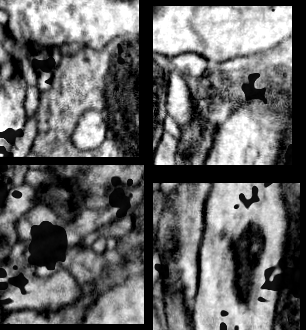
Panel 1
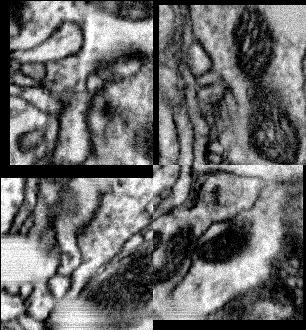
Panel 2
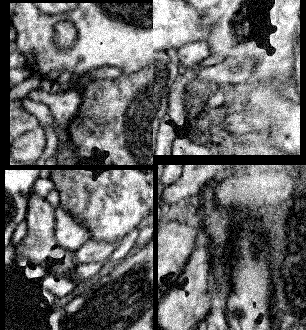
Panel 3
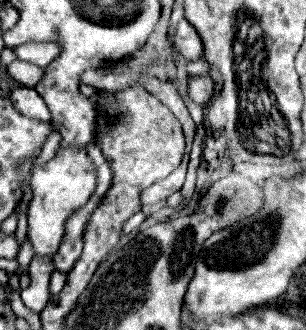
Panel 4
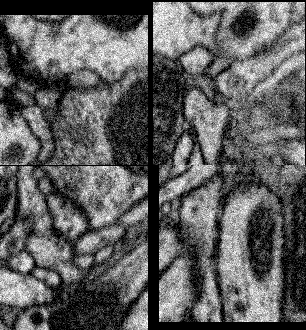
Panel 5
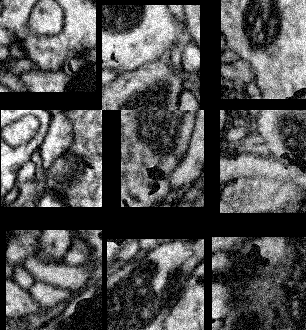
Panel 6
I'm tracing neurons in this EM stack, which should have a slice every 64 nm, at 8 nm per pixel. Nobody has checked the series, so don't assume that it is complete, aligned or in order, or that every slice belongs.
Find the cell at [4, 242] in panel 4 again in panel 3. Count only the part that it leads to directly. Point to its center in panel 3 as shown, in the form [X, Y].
[41, 247]

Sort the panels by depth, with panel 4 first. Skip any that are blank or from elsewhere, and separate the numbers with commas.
4, 2, 6, 3, 5, 1

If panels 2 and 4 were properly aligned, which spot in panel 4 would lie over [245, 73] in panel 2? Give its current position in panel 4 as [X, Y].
[239, 65]

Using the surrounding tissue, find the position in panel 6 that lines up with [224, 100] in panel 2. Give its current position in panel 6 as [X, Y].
[240, 81]

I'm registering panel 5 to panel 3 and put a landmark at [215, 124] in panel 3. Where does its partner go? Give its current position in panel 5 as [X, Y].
[227, 144]

